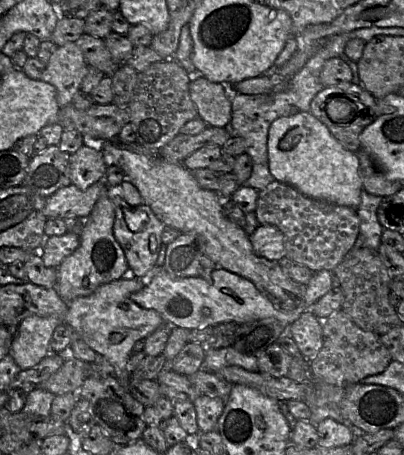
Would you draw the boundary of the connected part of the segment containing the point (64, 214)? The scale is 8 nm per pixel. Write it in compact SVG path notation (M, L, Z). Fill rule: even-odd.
M99 181L85 190L72 184L60 188L49 198L44 208L48 218L87 218L96 202L109 192L108 186Z

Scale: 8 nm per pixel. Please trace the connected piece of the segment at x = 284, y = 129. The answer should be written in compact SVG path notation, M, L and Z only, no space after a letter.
M309 112L274 120L268 131L269 170L274 179L293 186L305 196L357 209L363 190L356 153L347 150L328 127Z

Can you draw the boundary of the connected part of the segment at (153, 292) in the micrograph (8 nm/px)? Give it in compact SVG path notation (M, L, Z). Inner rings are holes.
M155 266L146 285L131 295L131 299L143 308L156 311L166 325L189 330L216 326L224 322L247 323L265 318L275 318L288 326L295 322L304 308L284 309L259 290L250 280L222 267L215 267L210 277L174 277L164 268Z

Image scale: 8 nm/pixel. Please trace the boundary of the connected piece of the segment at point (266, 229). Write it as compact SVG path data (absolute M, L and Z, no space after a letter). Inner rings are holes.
M260 224L249 238L254 250L264 258L280 261L287 255L284 235L274 225Z

